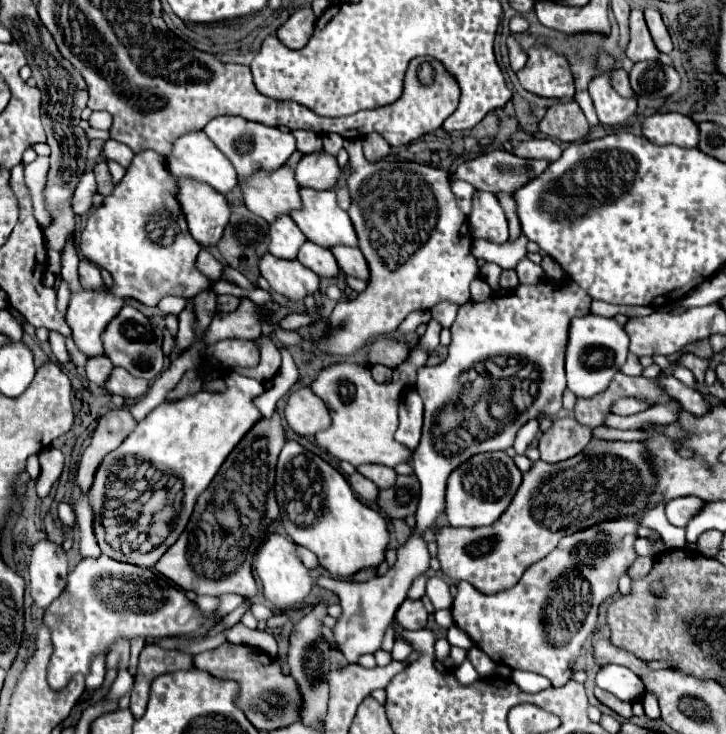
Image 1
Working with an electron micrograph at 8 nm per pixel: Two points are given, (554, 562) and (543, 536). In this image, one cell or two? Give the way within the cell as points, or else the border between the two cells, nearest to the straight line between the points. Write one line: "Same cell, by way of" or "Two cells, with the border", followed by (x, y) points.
Two cells, with the border (480, 591), (486, 594), (493, 594), (514, 587), (531, 565), (544, 559), (557, 548), (559, 541), (563, 537), (584, 531), (606, 520), (622, 519)

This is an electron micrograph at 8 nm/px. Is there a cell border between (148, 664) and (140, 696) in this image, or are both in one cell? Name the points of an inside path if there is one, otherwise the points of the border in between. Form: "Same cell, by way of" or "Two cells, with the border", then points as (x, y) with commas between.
Same cell, by way of (145, 680)

